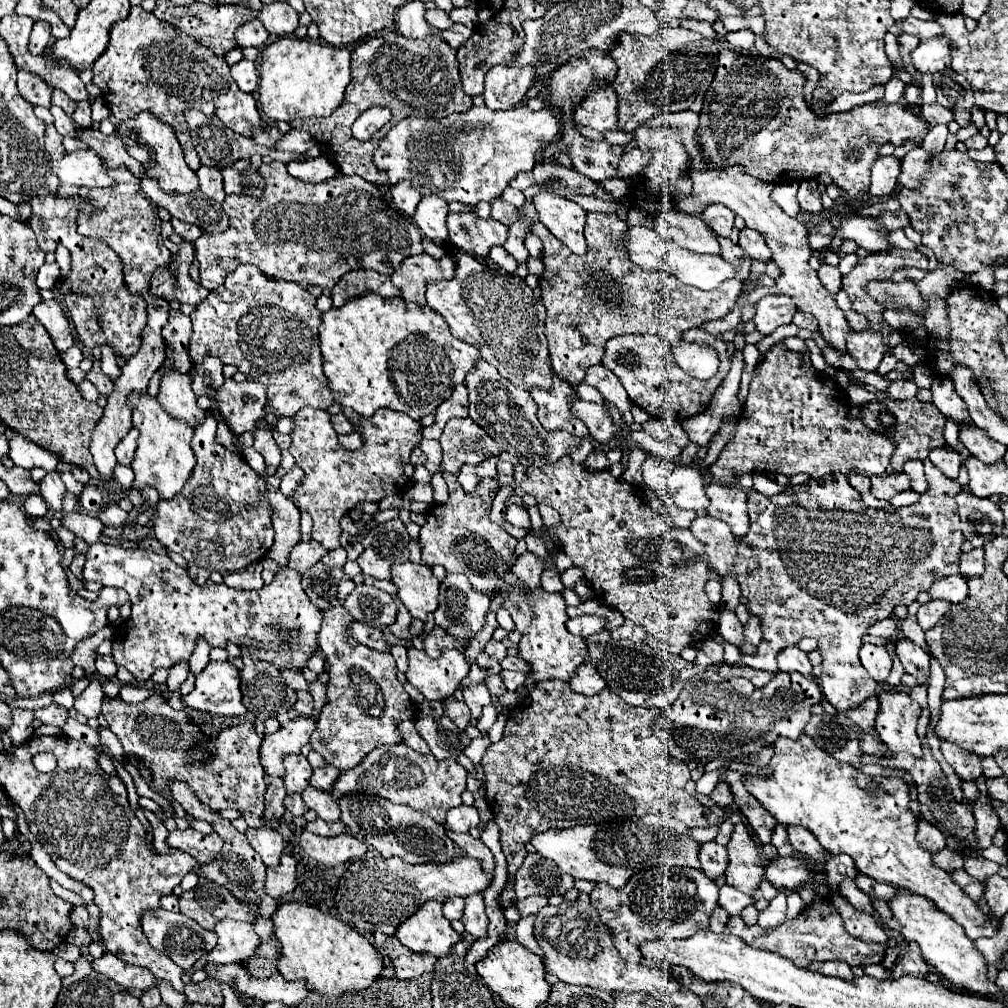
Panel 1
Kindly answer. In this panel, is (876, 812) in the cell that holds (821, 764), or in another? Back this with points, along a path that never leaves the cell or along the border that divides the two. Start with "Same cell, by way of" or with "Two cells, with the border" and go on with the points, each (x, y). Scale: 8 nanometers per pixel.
Same cell, by way of (812, 774), (875, 815)

